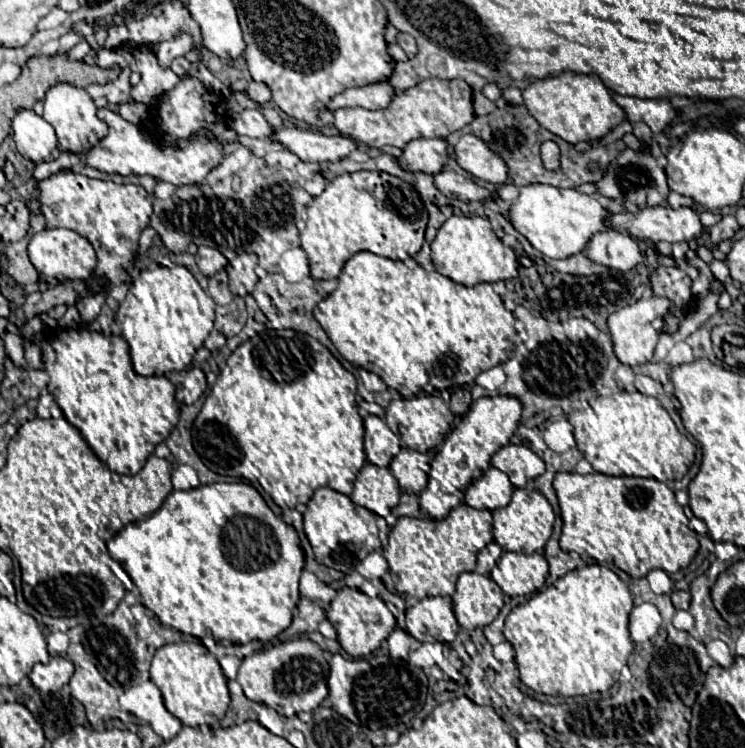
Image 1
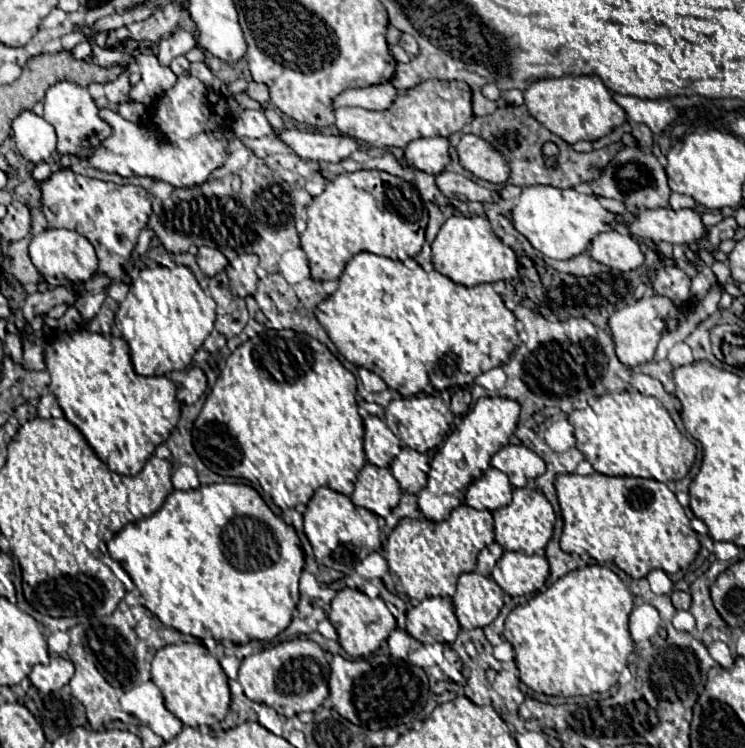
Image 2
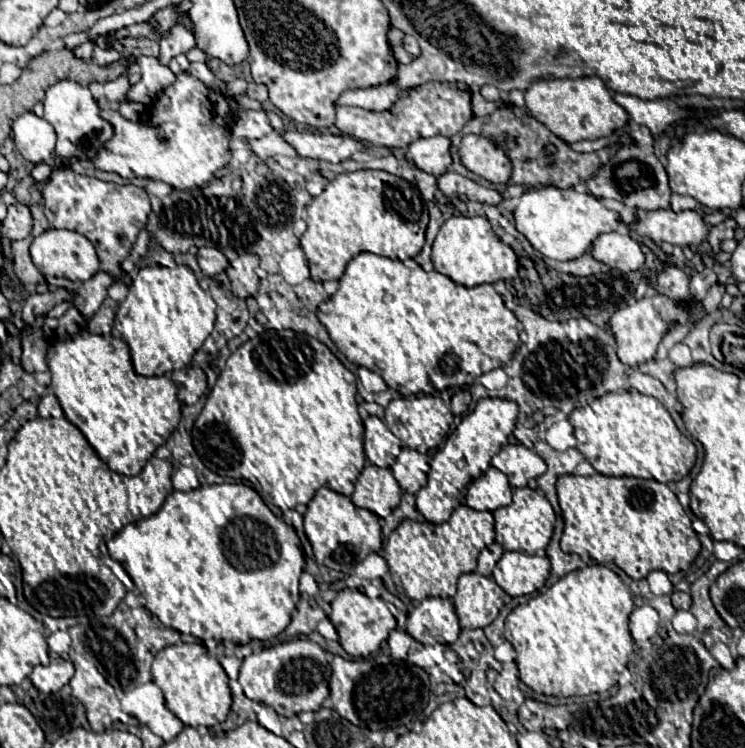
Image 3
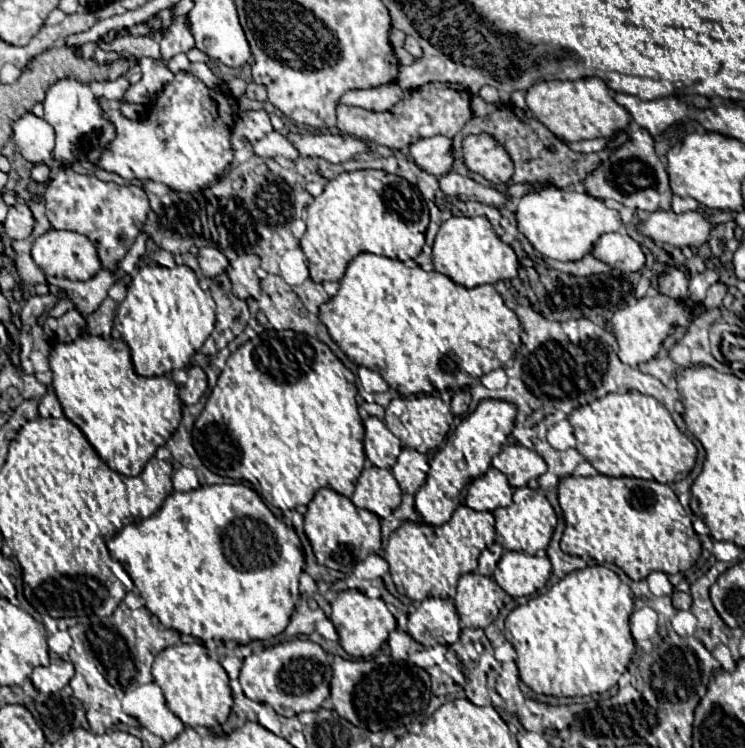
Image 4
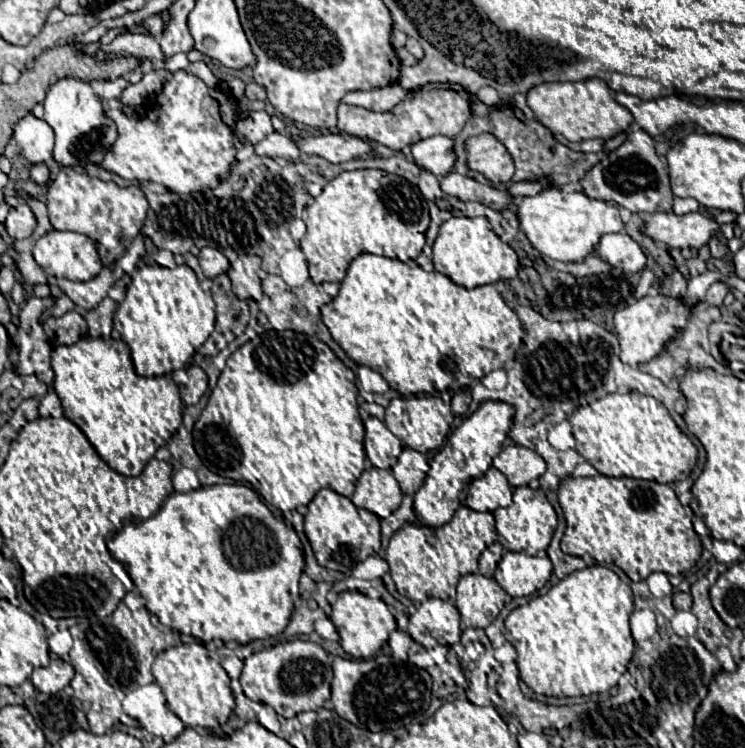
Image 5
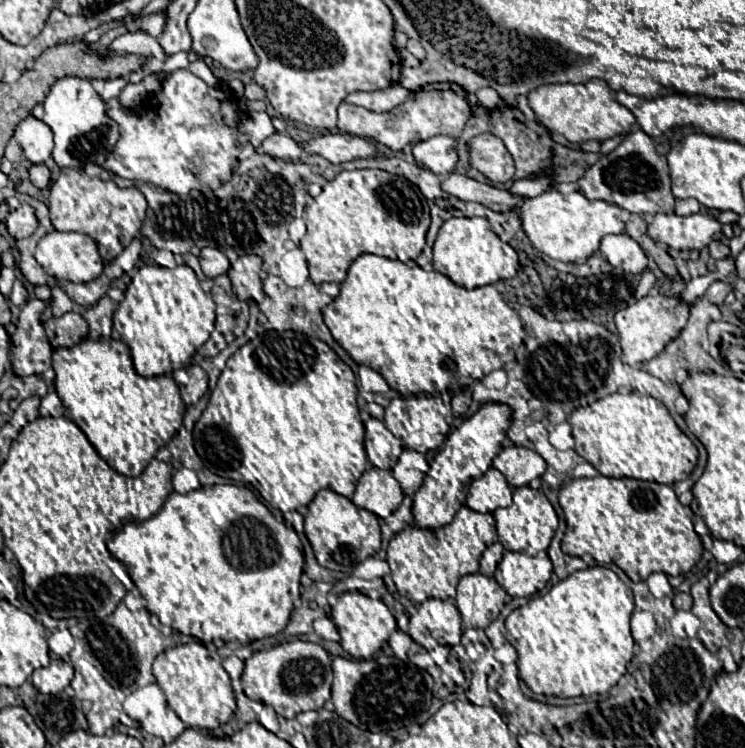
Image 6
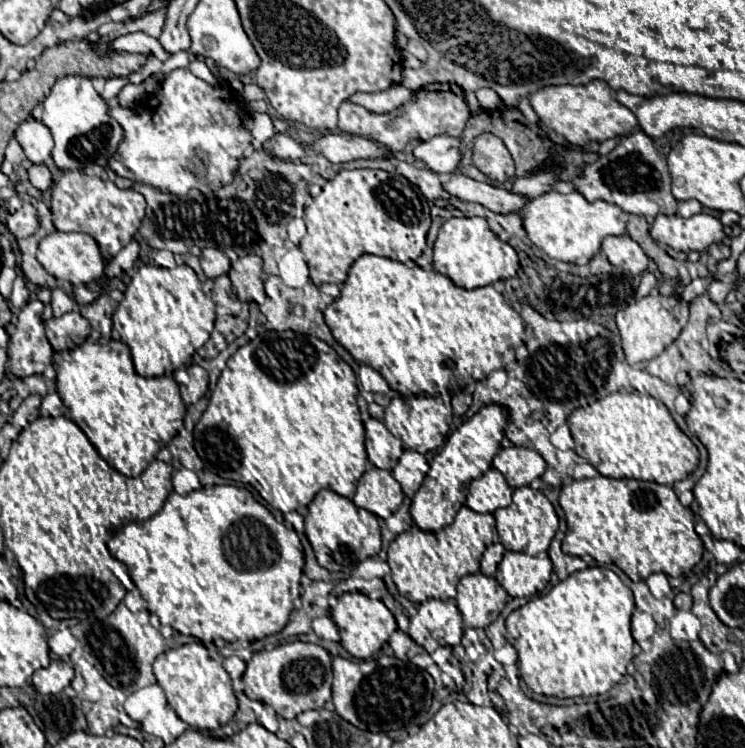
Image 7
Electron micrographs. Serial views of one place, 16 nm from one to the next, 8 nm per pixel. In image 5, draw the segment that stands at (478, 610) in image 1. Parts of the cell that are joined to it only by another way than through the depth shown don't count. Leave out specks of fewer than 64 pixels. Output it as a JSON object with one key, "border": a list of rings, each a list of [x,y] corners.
{"border":[[[466,574],[458,582],[456,608],[466,628],[486,628],[496,620],[504,606],[506,592],[494,578],[482,574]]]}

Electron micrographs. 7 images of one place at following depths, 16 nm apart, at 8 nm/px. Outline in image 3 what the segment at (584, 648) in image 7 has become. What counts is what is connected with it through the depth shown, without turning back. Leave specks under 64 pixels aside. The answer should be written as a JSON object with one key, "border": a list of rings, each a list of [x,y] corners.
{"border":[[[586,566],[574,570],[550,586],[544,594],[534,596],[524,606],[516,606],[506,618],[506,640],[516,650],[520,680],[538,694],[548,696],[586,696],[612,688],[624,672],[634,640],[628,628],[628,616],[634,608],[630,588],[606,566]]]}

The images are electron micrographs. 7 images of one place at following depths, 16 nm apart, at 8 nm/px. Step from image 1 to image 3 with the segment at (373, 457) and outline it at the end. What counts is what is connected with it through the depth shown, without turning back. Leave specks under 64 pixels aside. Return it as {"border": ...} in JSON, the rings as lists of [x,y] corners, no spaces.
{"border":[[[368,416],[364,428],[364,452],[368,460],[378,468],[390,468],[402,450],[402,442],[376,416]]]}

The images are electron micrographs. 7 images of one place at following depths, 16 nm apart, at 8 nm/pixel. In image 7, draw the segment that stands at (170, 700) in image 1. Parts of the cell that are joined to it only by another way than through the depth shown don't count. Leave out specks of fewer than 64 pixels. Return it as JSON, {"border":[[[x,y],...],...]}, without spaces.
{"border":[[[200,642],[184,644],[160,654],[154,662],[154,676],[164,690],[168,704],[194,730],[218,730],[228,724],[238,710],[232,678],[228,676],[223,660],[212,658]]]}

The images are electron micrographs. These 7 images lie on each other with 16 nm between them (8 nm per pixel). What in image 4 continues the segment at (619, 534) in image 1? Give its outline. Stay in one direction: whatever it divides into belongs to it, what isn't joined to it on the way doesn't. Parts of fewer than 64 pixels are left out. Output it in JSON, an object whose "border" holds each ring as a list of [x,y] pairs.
{"border":[[[602,474],[590,478],[566,476],[560,480],[558,502],[566,520],[566,530],[560,542],[562,552],[574,556],[590,554],[598,564],[616,564],[634,582],[644,580],[650,572],[656,570],[666,574],[686,572],[702,552],[702,544],[692,528],[692,520],[668,484],[638,478],[610,478]]]}

